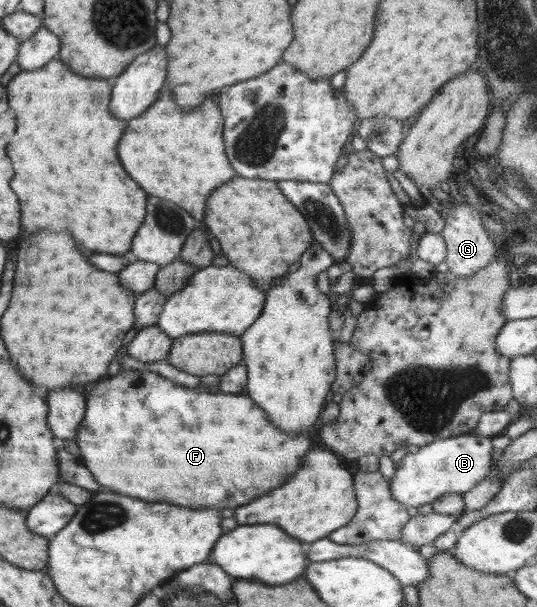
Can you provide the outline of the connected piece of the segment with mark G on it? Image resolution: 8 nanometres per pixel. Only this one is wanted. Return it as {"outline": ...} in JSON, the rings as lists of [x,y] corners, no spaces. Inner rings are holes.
{"outline":[[[454,202],[445,219],[445,226],[440,234],[446,243],[446,258],[444,259],[449,268],[448,273],[466,277],[481,269],[484,269],[491,258],[496,257],[495,243],[489,232],[483,227],[483,219],[480,213],[469,203]]]}

